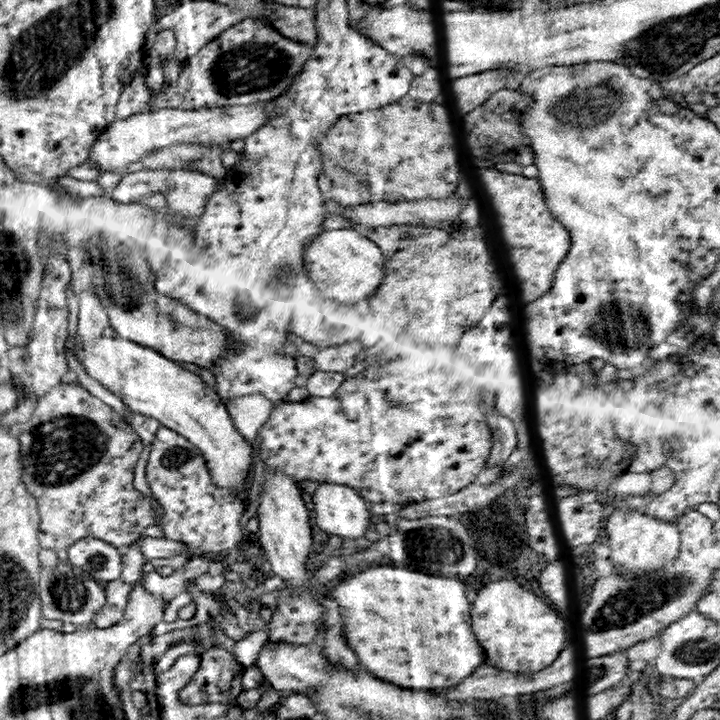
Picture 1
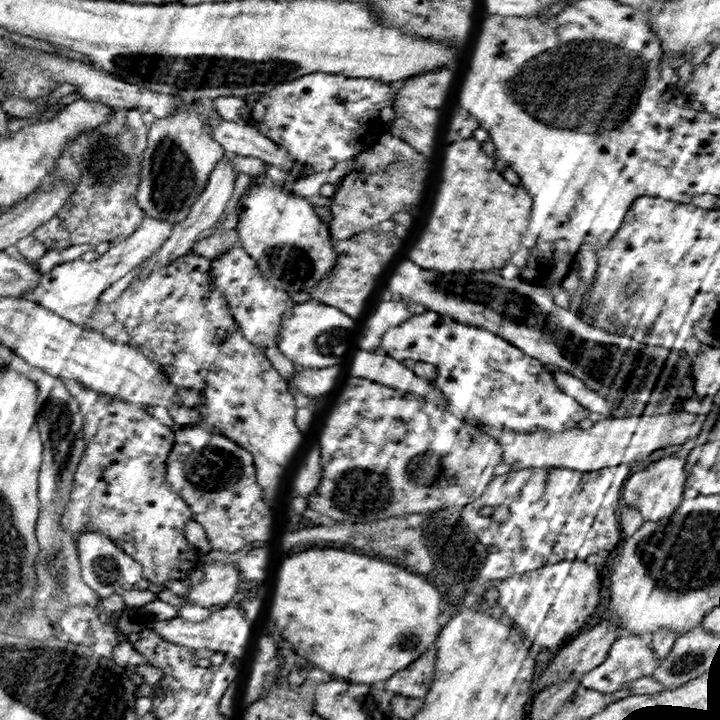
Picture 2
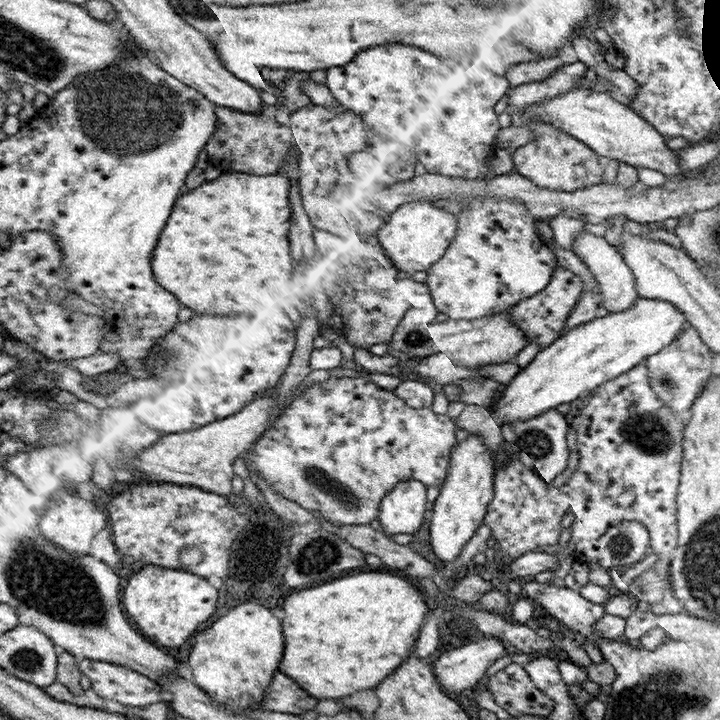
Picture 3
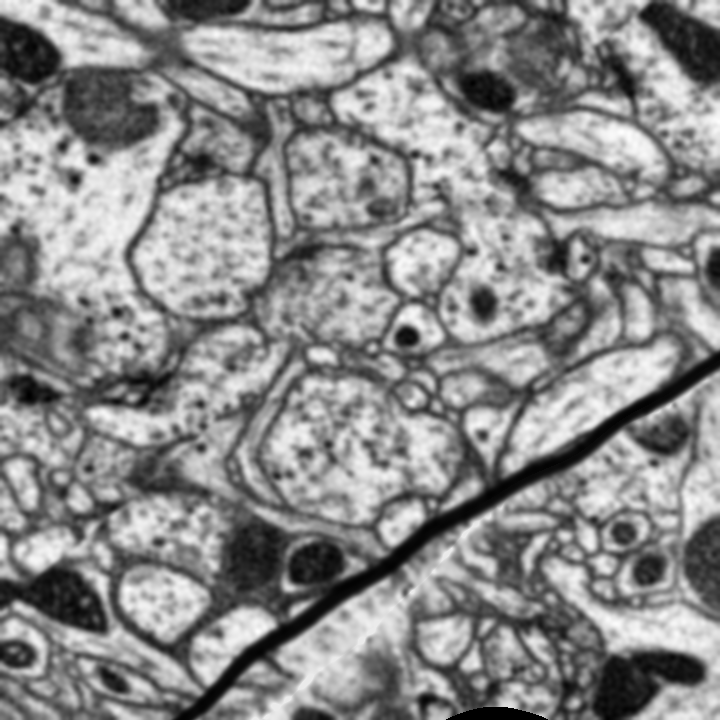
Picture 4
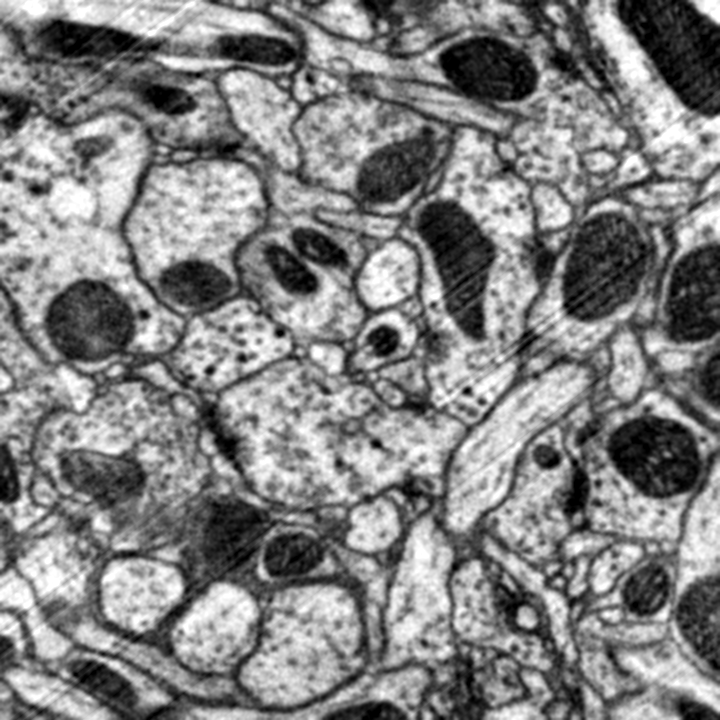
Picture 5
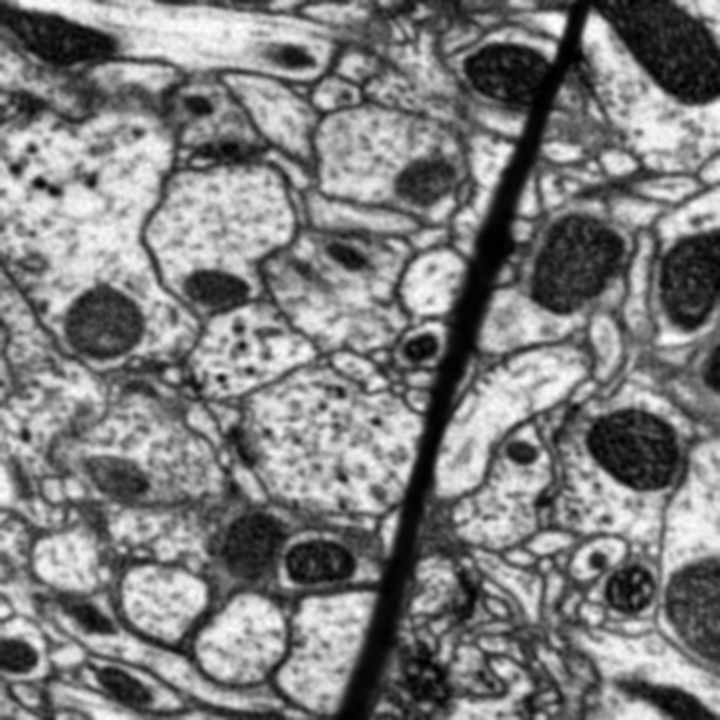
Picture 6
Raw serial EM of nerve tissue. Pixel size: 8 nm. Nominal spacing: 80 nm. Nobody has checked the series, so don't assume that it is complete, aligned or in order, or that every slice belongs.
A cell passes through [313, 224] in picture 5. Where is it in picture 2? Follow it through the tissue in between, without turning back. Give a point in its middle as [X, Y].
[367, 275]

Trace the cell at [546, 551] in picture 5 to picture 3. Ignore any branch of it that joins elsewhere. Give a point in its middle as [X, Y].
[534, 490]

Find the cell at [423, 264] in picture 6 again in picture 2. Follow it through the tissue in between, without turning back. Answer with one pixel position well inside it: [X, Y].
[279, 231]

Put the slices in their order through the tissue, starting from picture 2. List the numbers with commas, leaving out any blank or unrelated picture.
2, 3, 4, 1, 6, 5

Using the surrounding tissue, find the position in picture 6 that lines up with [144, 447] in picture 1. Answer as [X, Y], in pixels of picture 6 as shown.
[551, 445]

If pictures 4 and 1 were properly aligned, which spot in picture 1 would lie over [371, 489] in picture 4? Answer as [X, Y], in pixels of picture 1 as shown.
[369, 472]

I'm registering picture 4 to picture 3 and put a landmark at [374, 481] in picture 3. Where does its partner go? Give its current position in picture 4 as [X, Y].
[375, 486]

